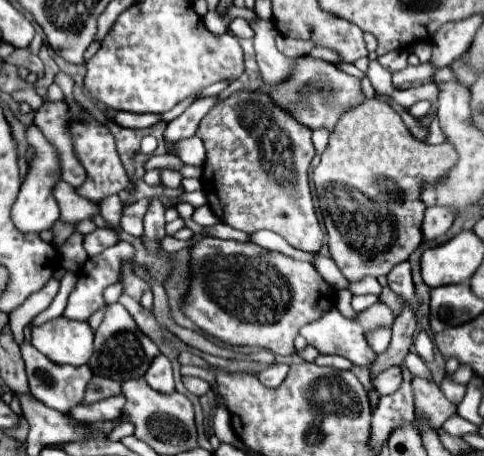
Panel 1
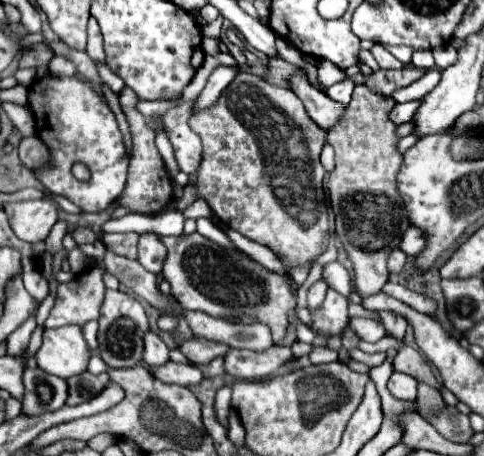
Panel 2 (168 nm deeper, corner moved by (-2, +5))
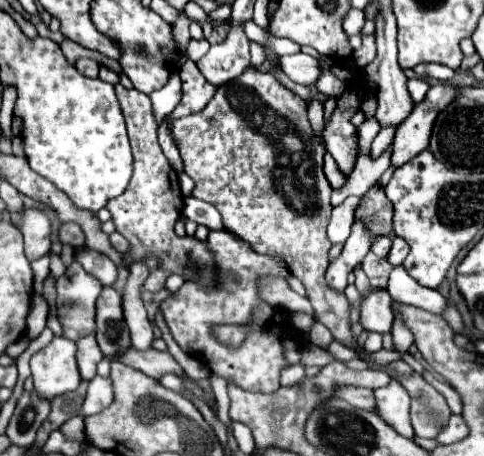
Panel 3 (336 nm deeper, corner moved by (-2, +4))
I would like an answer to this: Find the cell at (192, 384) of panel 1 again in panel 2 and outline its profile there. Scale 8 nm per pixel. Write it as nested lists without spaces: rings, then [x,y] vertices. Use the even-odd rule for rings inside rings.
[[[141,362],[141,366],[145,366],[157,380],[165,382],[165,384],[179,384],[179,386],[193,386],[199,384],[203,380],[203,372],[199,366],[191,366],[191,364],[177,364],[177,362],[165,362],[163,366],[149,366],[145,362]]]

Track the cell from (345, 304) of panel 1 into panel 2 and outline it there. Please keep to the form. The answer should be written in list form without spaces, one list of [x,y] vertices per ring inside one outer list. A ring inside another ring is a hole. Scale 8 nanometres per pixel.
[[[351,318],[351,328],[365,342],[377,342],[385,338],[385,326],[367,318]]]

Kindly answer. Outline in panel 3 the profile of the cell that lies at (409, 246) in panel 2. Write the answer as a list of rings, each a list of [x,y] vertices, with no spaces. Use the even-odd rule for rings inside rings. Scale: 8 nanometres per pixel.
[[[395,237],[387,261],[389,261],[391,265],[401,265],[407,255],[409,255],[409,243],[405,243],[405,239],[401,239],[401,237]]]

